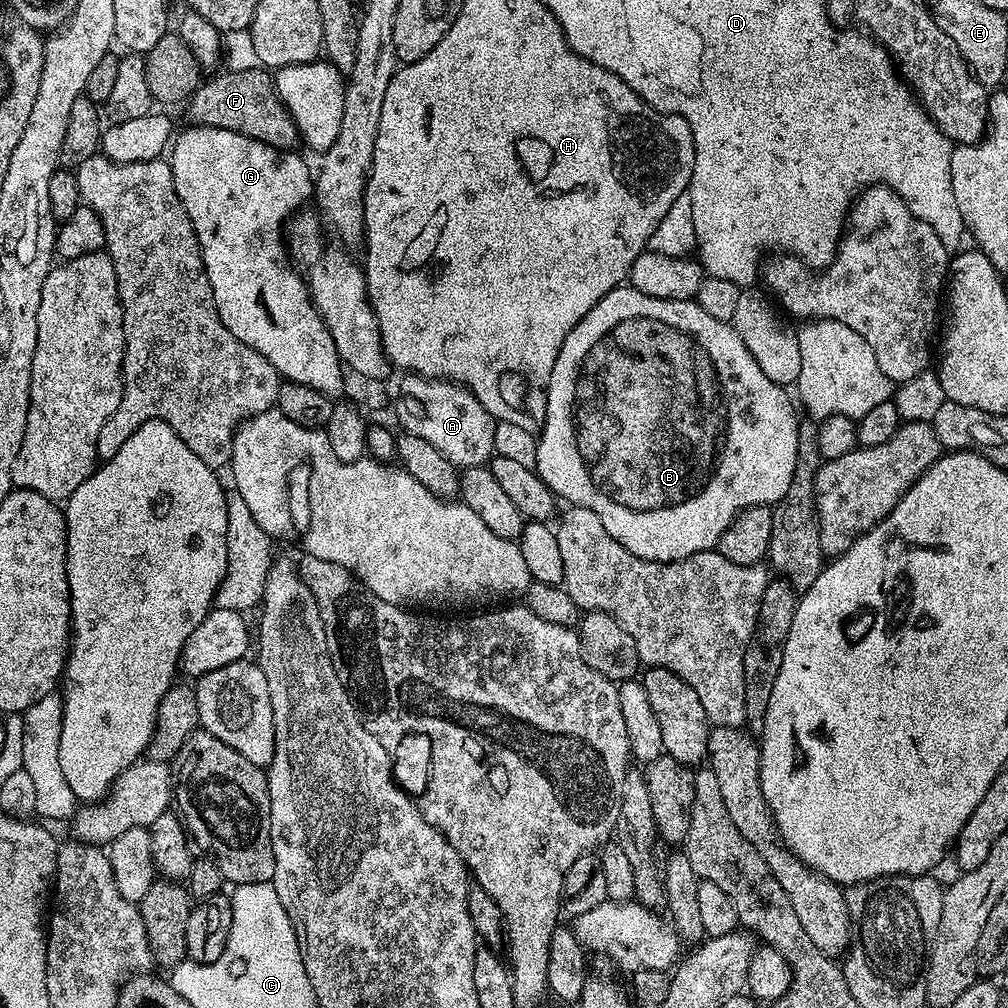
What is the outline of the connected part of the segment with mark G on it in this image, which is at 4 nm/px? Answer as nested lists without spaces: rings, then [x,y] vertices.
[[[188,126],[171,145],[170,163],[174,190],[194,226],[204,259],[204,273],[210,282],[222,326],[226,326],[238,342],[246,342],[246,346],[258,350],[258,354],[262,354],[285,381],[293,380],[336,398],[344,388],[346,369],[340,362],[334,338],[330,338],[330,330],[308,293],[305,277],[301,273],[299,276],[288,265],[290,256],[284,237],[286,225],[290,217],[299,213],[307,205],[304,203],[307,200],[309,203],[314,196],[313,169],[308,169],[307,162],[296,154],[292,150],[271,148],[242,134],[234,134],[234,130]]]

